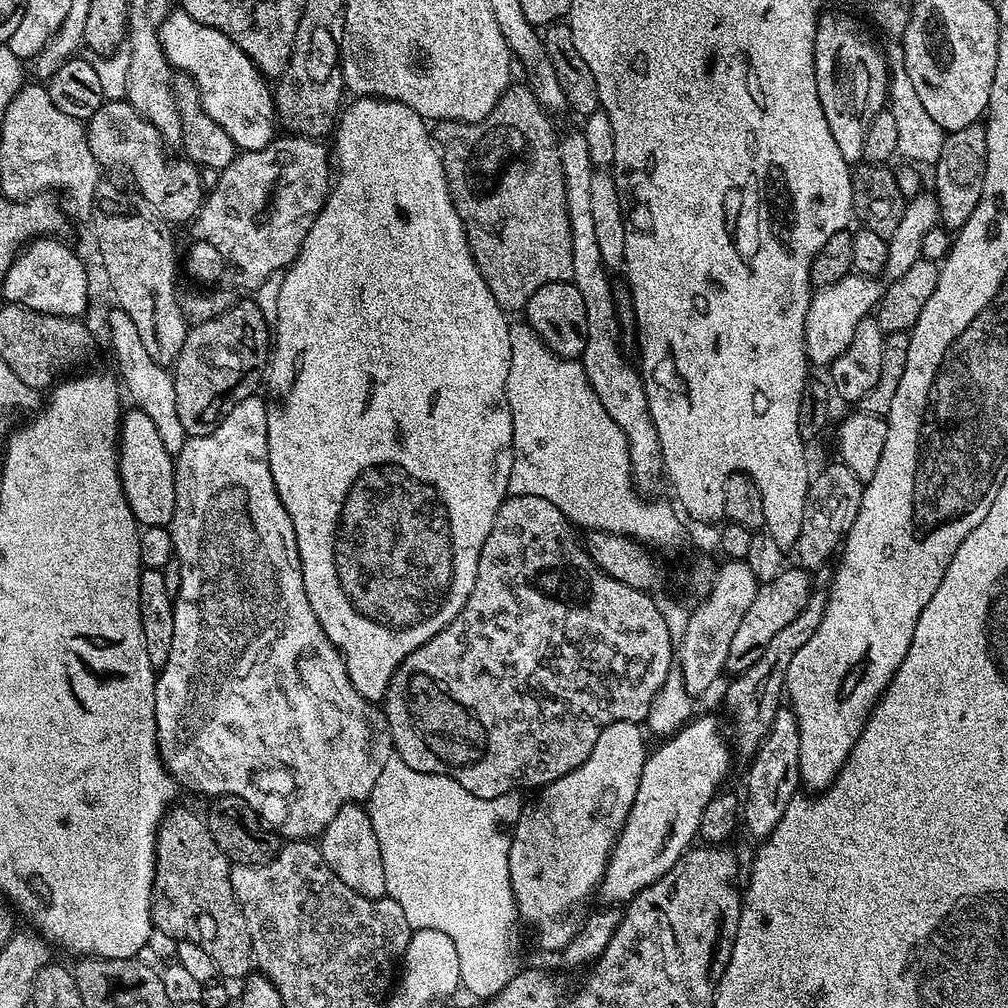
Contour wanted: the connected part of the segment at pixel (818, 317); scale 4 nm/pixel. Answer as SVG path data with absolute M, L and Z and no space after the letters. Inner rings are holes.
M860 274L856 280L856 296L844 296L839 288L839 283L828 282L825 288L820 288L811 293L808 302L808 319L804 329L804 347L808 353L808 359L813 365L831 365L833 360L839 358L850 346L854 338L854 330L867 319L877 307L882 295L880 286L873 281L873 277Z

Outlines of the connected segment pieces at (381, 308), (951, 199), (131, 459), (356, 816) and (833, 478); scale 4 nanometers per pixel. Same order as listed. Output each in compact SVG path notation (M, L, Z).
M371 98L372 100L356 100L352 105L343 109L338 123L334 129L336 136L336 150L334 146L334 179L328 197L316 221L310 226L309 233L300 246L300 252L296 259L288 265L284 272L282 288L278 293L277 310L274 317L274 351L270 356L270 375L266 384L272 387L272 392L277 396L276 401L271 401L268 410L268 464L271 466L272 477L276 483L276 489L280 495L280 501L286 506L286 510L292 519L294 534L298 542L298 554L302 566L302 578L304 589L308 595L310 606L314 614L320 619L324 633L328 639L340 650L344 659L344 666L348 671L350 682L368 697L371 701L380 702L384 699L384 693L388 691L388 684L392 680L396 669L400 667L400 661L409 656L414 649L420 647L426 639L426 632L420 628L408 628L408 624L416 624L427 616L432 616L445 604L451 610L459 610L468 601L468 595L474 588L474 578L478 574L478 558L482 554L482 546L486 542L486 534L490 534L492 523L500 509L500 504L509 495L508 479L512 469L512 443L514 442L514 422L512 411L508 405L508 371L510 370L510 358L512 357L512 328L508 324L509 317L503 308L498 306L494 294L488 289L484 276L480 273L480 266L476 263L473 245L470 243L469 233L466 231L465 221L458 214L456 201L452 198L452 190L448 183L448 174L444 169L444 158L441 149L434 143L434 136L428 133L429 125L425 117L416 113L409 104L401 104L399 100L391 98Z
M977 122L966 126L958 132L951 133L945 139L938 158L934 161L936 168L936 206L938 220L944 228L964 228L968 219L977 215L982 190L984 189L984 171L988 157L988 129L983 123Z
M132 408L123 415L118 428L118 462L120 481L123 482L124 496L131 512L139 525L143 527L163 527L169 525L176 509L176 474L173 455L166 450L158 428L149 414L143 409Z
M349 802L341 806L334 818L323 825L324 832L318 839L318 847L322 858L360 896L371 900L382 900L388 896L386 886L386 870L382 866L382 850L378 846L378 838L372 829L367 811L359 803Z
M835 463L829 468L822 469L817 476L815 473L808 486L806 504L802 514L802 530L794 549L794 555L800 559L799 567L804 570L820 568L831 556L833 559L834 553L841 547L852 517L856 514L858 481L844 463Z

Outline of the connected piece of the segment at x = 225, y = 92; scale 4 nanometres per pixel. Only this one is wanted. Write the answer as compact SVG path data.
M186 10L170 11L160 24L159 36L172 68L192 77L200 88L206 114L230 134L237 149L262 151L273 143L278 132L273 89L252 59L229 36L198 23Z

